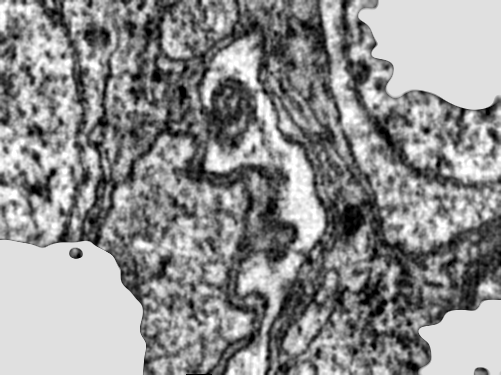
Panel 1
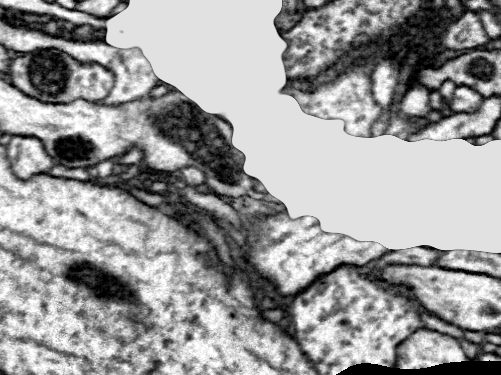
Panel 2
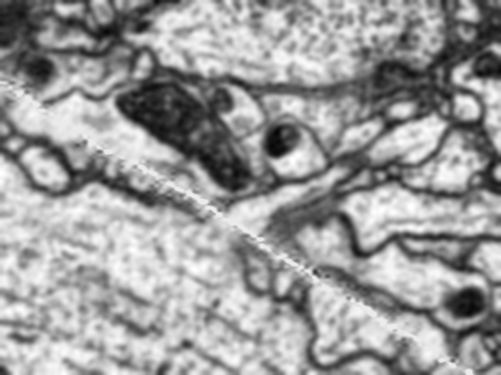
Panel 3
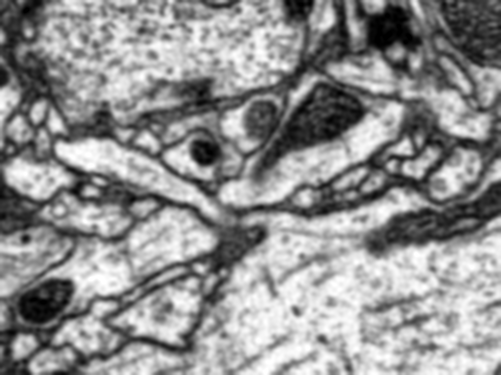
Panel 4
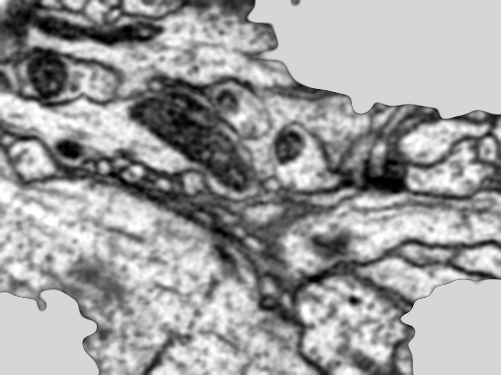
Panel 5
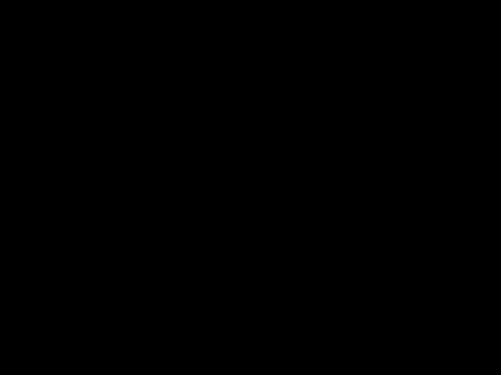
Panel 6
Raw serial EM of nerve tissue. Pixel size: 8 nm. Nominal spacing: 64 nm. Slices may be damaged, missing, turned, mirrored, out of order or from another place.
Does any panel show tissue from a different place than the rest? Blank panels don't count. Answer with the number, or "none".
1

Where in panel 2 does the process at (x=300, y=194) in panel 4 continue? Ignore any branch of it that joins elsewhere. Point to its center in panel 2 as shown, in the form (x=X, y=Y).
(x=192, y=176)

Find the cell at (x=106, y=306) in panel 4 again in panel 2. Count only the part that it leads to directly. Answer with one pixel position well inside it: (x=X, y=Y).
(x=427, y=353)

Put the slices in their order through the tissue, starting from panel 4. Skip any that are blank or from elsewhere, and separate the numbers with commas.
4, 3, 5, 2

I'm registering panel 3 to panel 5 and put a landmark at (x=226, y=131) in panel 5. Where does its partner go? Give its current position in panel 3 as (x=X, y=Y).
(x=218, y=125)

